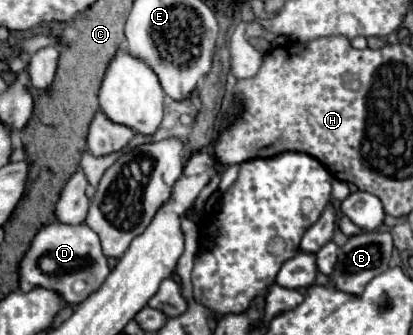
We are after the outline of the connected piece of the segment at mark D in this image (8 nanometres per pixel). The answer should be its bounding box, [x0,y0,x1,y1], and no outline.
[19,221,107,305]

